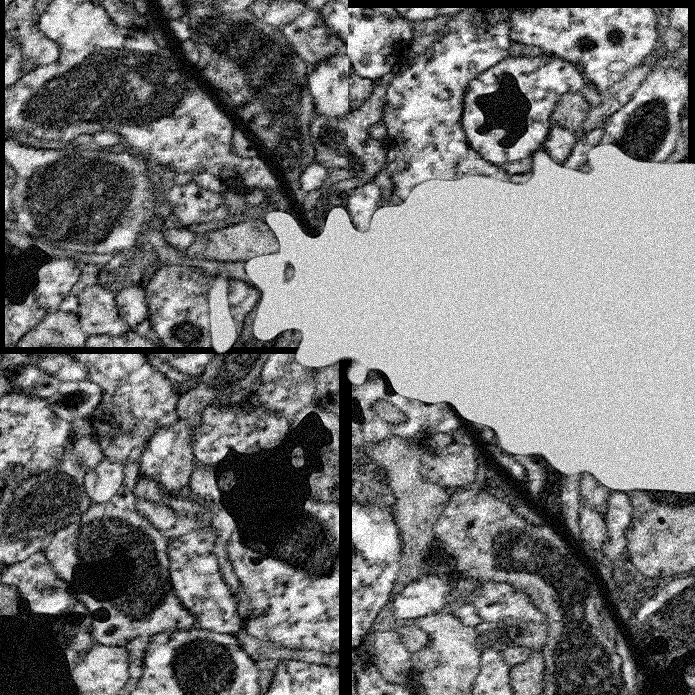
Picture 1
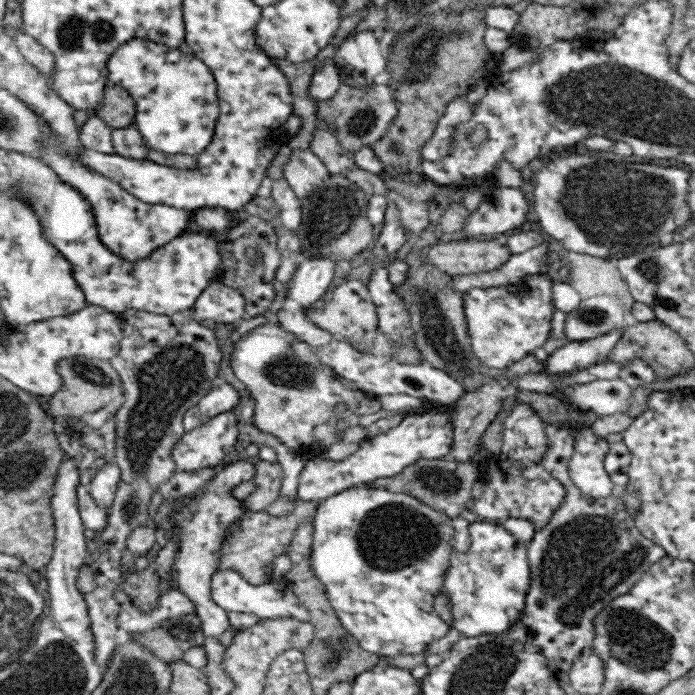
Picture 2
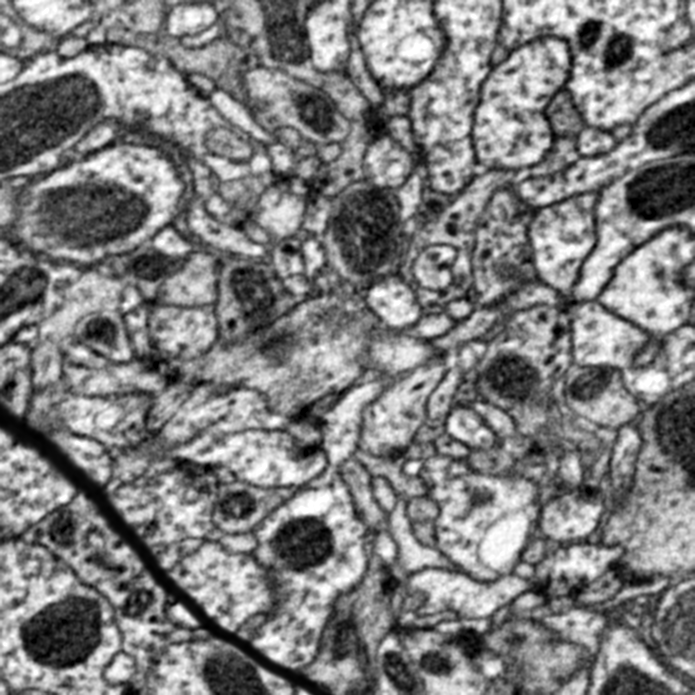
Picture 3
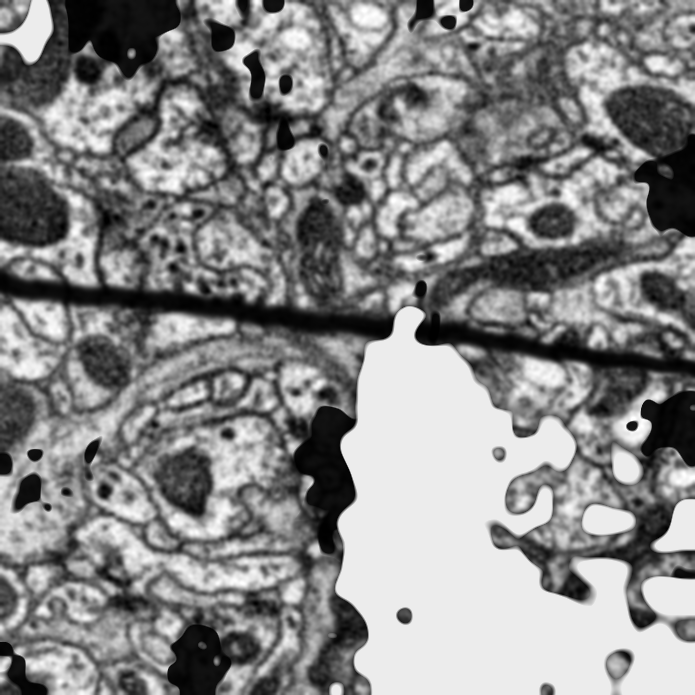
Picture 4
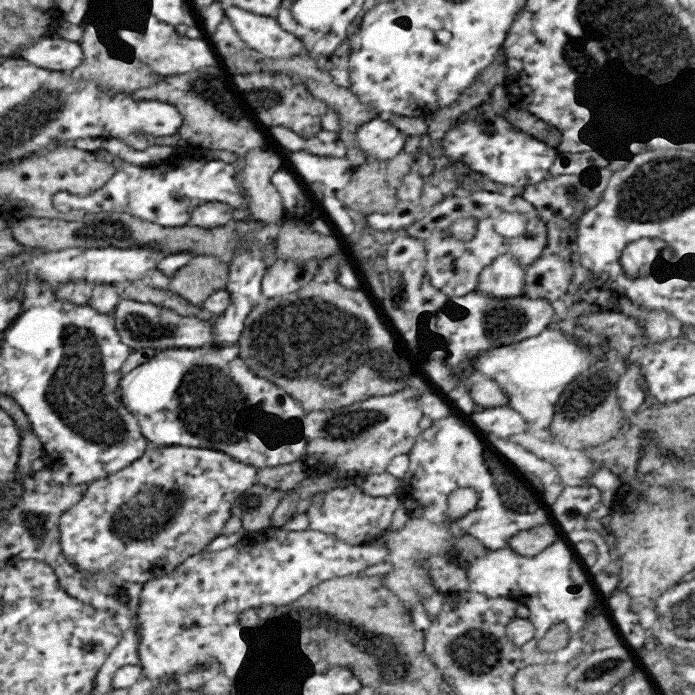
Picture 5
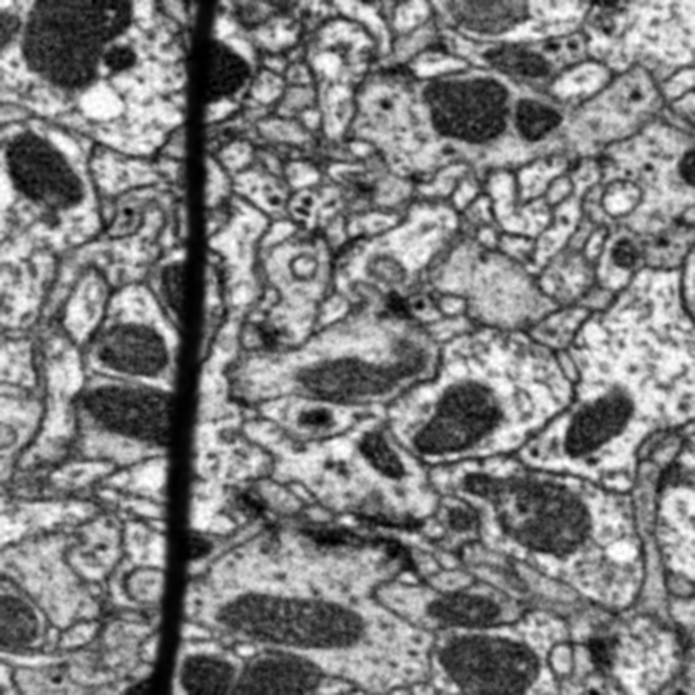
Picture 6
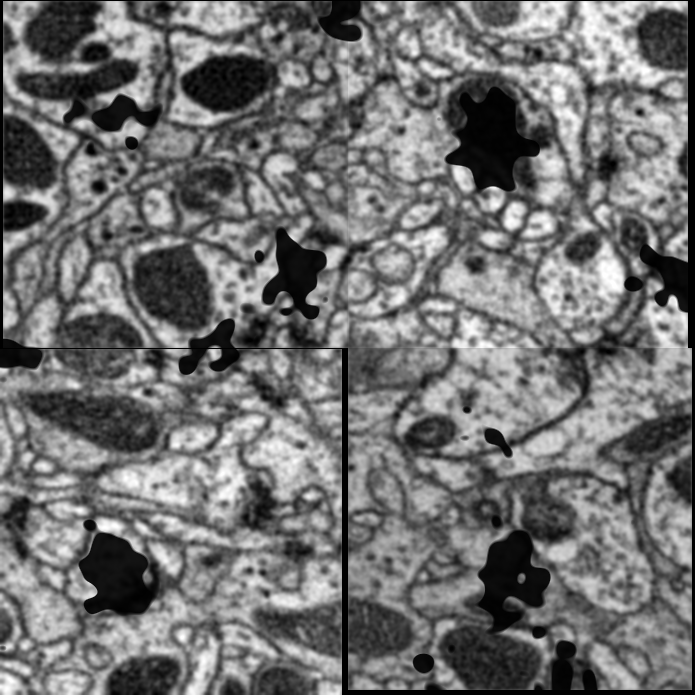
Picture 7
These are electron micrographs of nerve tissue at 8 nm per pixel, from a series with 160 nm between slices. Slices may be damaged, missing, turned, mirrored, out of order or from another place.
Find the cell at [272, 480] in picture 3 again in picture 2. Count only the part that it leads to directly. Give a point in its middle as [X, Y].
[429, 436]

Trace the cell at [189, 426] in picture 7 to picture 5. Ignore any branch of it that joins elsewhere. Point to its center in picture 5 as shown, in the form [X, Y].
[500, 422]

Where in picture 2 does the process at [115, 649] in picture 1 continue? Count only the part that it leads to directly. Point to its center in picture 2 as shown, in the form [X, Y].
[587, 677]

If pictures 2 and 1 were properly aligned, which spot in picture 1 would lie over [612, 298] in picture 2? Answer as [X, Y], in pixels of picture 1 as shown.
[92, 294]

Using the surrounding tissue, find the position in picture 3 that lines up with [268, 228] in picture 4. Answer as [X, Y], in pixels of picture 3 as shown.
[419, 213]

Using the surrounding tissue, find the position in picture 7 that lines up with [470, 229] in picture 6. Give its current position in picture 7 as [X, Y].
[473, 231]

